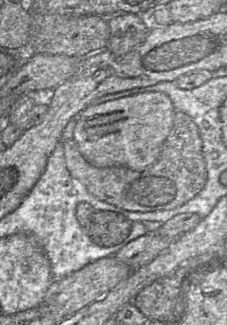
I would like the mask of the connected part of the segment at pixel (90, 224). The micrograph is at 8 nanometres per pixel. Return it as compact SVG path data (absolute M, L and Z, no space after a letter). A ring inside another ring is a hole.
M80 203L76 216L96 244L116 250L148 233L156 233L162 225L154 221L133 221L117 211L96 210L89 203Z

